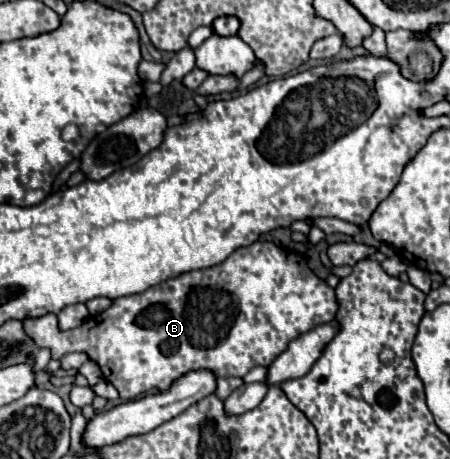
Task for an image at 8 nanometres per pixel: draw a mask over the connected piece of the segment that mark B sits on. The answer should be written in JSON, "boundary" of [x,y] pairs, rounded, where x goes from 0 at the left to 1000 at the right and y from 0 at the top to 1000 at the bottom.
{"boundary":[[[564,527],[516,549],[484,580],[409,593],[324,636],[258,649],[249,671],[209,693],[200,688],[173,715],[133,719],[124,684],[93,688],[89,697],[53,697],[53,715],[62,715],[62,732],[71,732],[89,758],[111,763],[116,784],[151,767],[196,771],[196,780],[222,797],[231,828],[284,876],[302,871],[302,863],[320,863],[338,845],[378,845],[391,824],[422,806],[462,802],[484,819],[542,819],[564,797],[600,797],[640,758],[644,741],[711,706],[729,706],[747,680],[751,654],[742,627],[689,588],[671,553],[649,545],[644,558],[640,545],[604,527]]]}

